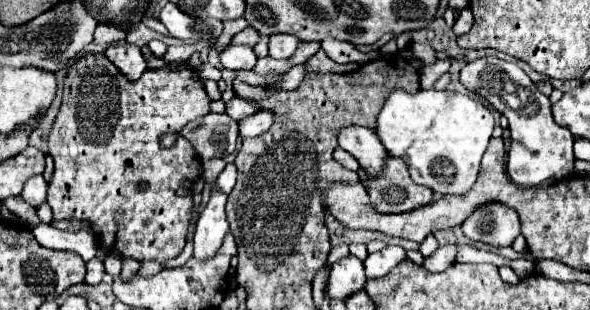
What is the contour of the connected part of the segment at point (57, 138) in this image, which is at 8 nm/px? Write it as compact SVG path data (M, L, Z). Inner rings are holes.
M86 53L86 55L82 55L82 57L76 57L76 59L74 59L74 63L72 63L72 67L68 69L66 79L64 79L64 95L62 95L62 105L60 105L60 111L58 111L58 115L56 115L56 121L54 121L52 129L50 129L50 135L48 135L48 153L50 153L50 155L52 155L52 159L54 159L54 175L52 175L52 179L50 179L50 183L48 183L48 205L52 207L52 215L54 215L54 217L52 217L52 221L62 221L62 219L88 219L88 221L92 223L92 231L94 231L94 233L96 233L96 237L98 237L98 243L100 243L100 245L110 247L114 253L118 253L118 255L122 255L122 257L136 257L136 259L140 259L140 261L158 261L158 263L164 263L164 261L170 261L170 259L174 259L174 257L178 257L178 255L182 253L182 249L184 249L184 243L186 243L186 227L188 227L188 221L190 221L190 211L192 211L192 205L194 205L192 195L190 195L190 193L178 193L178 189L188 189L188 187L190 187L190 185L198 179L198 175L200 175L200 159L196 157L196 153L194 153L194 149L192 149L190 141L188 141L186 137L182 137L182 135L180 135L180 131L182 131L182 127L184 127L186 123L190 123L192 119L198 119L198 117L208 115L208 113L210 113L208 105L210 105L210 97L208 97L208 95L206 95L206 91L204 91L202 79L198 77L198 73L196 73L192 67L184 67L184 63L168 63L168 65L166 65L166 67L162 67L162 69L146 69L146 73L142 73L142 77L140 77L138 81L130 81L130 79L124 79L124 75L120 75L120 71L116 71L116 67L112 65L112 61L108 61L104 53ZM166 131L174 131L174 133L178 133L178 135L180 135L180 137L176 139L176 143L174 143L170 149L162 149L162 147L158 145L158 137L160 137L162 133L166 133ZM140 181L146 181L146 183L148 183L148 187L146 187L144 191L140 191L140 189L138 189L138 183L140 183Z

